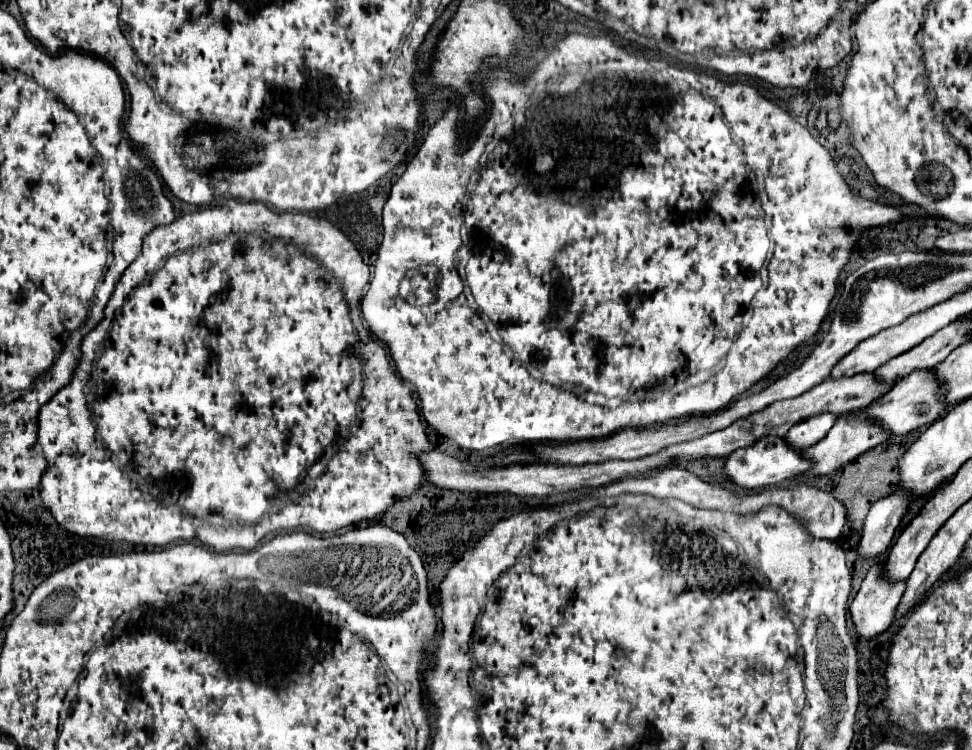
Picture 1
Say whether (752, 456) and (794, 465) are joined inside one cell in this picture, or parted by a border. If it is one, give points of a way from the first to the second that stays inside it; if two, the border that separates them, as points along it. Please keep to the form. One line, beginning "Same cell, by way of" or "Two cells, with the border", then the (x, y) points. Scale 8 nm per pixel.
Same cell, by way of (768, 463)

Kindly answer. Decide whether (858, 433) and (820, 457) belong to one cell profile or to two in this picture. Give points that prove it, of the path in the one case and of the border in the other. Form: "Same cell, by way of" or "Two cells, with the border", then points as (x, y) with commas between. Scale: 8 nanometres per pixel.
Same cell, by way of (839, 448), (819, 454)

